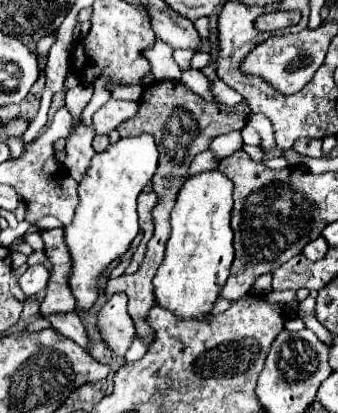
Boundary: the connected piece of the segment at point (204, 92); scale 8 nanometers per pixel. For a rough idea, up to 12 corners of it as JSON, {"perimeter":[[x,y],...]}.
{"perimeter":[[198,69],[182,71],[180,81],[206,101],[214,101],[210,79]]}

